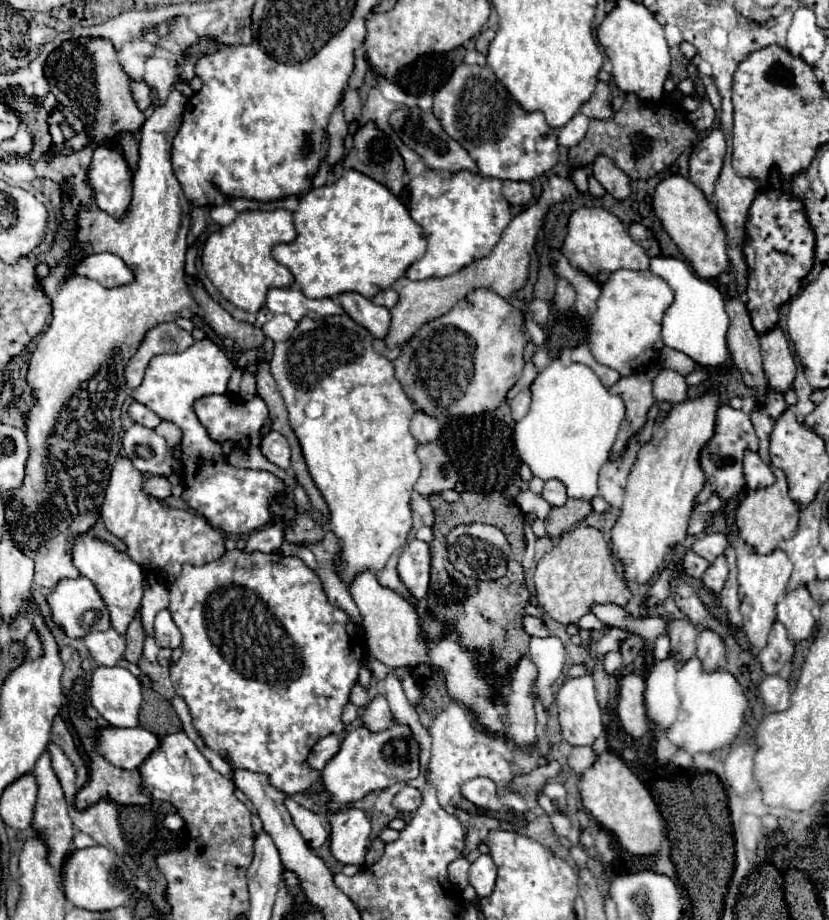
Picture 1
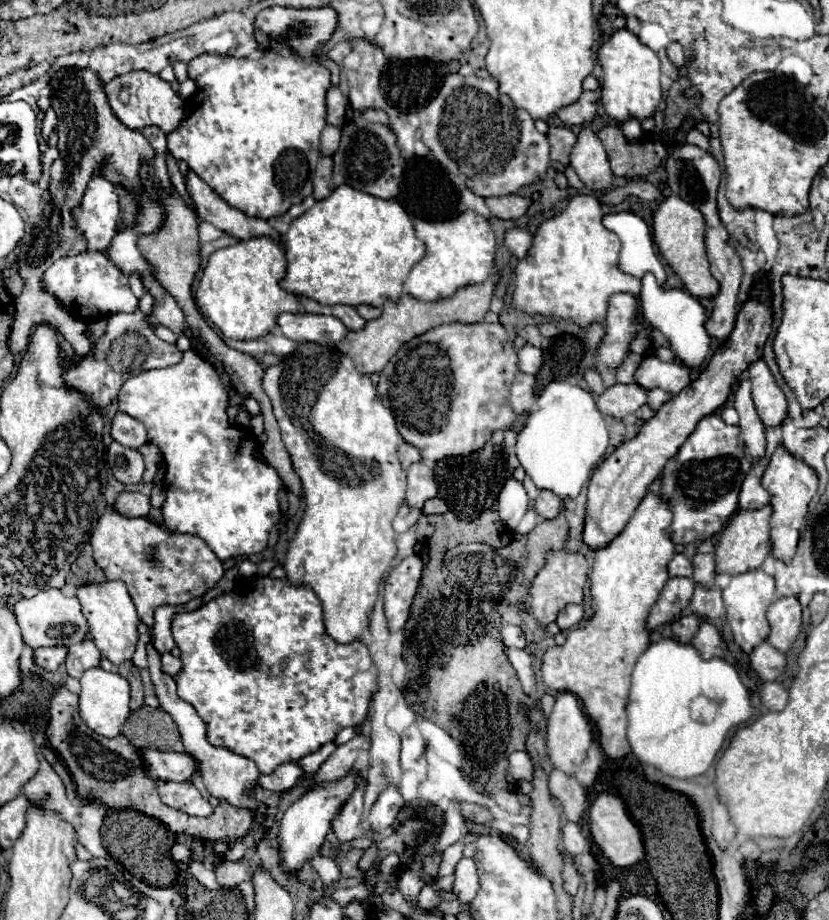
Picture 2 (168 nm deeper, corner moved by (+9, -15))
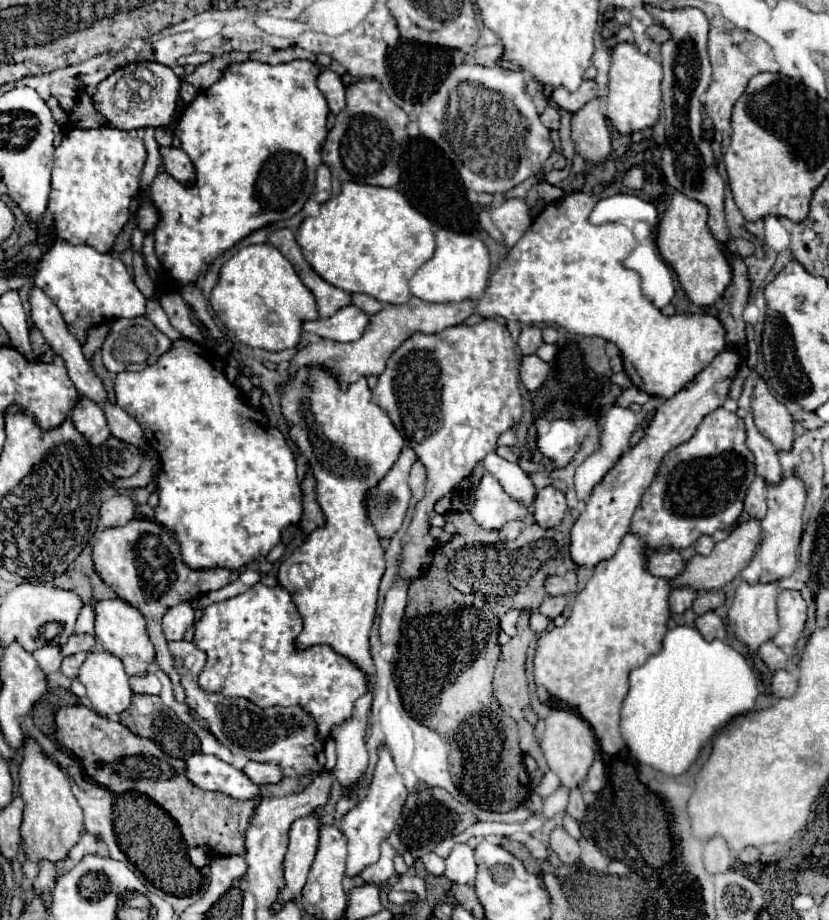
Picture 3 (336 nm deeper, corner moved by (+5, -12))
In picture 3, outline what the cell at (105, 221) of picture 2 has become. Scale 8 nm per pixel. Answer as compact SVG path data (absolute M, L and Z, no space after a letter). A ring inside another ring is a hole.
M97 128L97 130L65 130L63 142L55 148L53 156L53 180L51 180L51 194L47 210L53 214L53 222L57 228L59 238L67 240L69 244L87 244L97 252L109 252L117 234L129 220L129 206L139 192L141 170L145 164L147 152L143 140L137 136L135 130L117 130L117 128Z

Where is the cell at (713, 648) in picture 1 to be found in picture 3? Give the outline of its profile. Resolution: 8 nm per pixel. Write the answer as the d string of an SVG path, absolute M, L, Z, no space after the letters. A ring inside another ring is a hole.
M707 612L705 616L699 616L695 620L695 628L701 632L701 636L705 636L705 640L725 640L727 638L727 630L723 620L715 614L715 612Z

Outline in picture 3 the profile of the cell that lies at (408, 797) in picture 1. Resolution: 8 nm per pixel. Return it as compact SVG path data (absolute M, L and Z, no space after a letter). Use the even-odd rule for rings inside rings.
M381 750L379 752L379 762L375 766L373 782L367 790L367 796L353 810L349 810L341 820L341 830L349 840L347 876L355 876L365 866L379 860L379 844L381 844L381 840L385 840L393 832L397 816L401 814L401 808L405 804L405 798L407 798L407 790L405 790L401 774L395 768L393 758L389 756L387 750Z

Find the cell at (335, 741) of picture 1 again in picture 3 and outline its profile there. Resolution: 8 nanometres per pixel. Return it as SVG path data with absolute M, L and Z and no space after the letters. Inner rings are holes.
M247 762L243 772L259 786L261 784L277 784L285 778L283 768L277 764L269 764L269 762Z

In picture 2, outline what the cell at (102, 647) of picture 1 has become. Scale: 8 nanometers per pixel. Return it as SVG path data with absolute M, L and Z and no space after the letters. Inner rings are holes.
M87 639L83 643L77 643L77 645L69 647L69 655L67 655L67 661L65 661L67 673L71 677L79 679L85 669L97 667L99 659L101 659L101 653L97 651L97 647L91 639Z

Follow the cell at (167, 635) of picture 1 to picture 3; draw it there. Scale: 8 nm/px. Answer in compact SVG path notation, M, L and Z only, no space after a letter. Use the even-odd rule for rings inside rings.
M181 602L169 608L163 616L163 634L165 640L181 640L185 630L195 622L195 610L191 602Z

